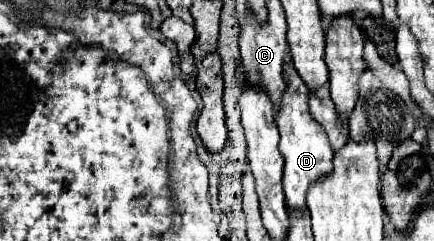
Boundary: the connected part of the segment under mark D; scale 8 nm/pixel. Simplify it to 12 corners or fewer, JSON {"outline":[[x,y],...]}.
{"outline":[[291,69],[275,121],[287,207],[329,177],[333,151],[307,113],[307,85]]}

